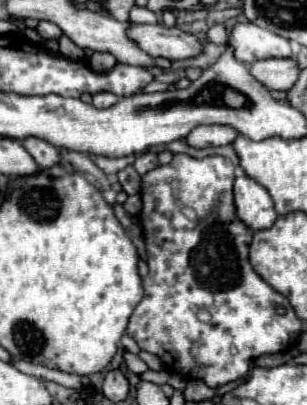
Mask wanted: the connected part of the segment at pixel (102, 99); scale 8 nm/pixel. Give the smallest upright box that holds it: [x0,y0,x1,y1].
[92,91,118,109]

